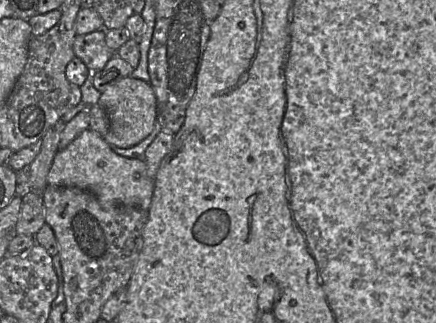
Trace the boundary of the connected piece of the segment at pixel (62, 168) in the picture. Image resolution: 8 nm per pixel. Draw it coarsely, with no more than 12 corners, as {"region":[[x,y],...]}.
{"region":[[82,131],[56,153],[49,186],[77,187],[104,210],[148,211],[144,161]]}

